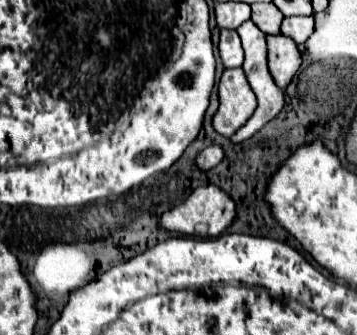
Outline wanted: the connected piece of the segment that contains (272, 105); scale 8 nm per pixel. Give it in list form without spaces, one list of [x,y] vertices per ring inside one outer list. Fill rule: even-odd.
[[[247,20],[245,24],[241,24],[241,26],[237,28],[237,34],[239,34],[241,44],[243,44],[243,50],[245,50],[245,62],[243,62],[241,68],[243,68],[243,72],[245,72],[245,78],[247,78],[251,90],[255,92],[257,108],[255,108],[253,116],[231,136],[231,142],[243,142],[243,140],[251,138],[259,128],[263,128],[269,120],[273,120],[273,118],[279,114],[279,110],[283,108],[283,90],[279,90],[279,88],[273,84],[273,80],[271,80],[271,76],[269,76],[269,70],[267,70],[265,34],[263,34],[251,20]]]

